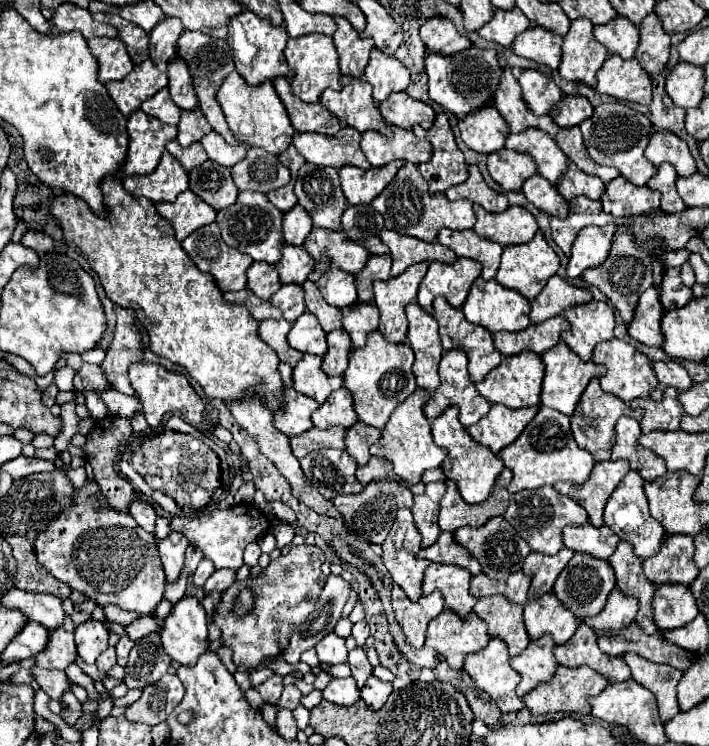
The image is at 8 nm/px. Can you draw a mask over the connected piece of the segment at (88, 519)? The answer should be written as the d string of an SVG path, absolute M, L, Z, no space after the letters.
M88 481L84 489L76 491L76 505L64 511L40 537L36 539L38 561L50 573L70 585L74 591L88 595L98 605L118 605L124 611L138 615L152 615L164 597L164 569L158 557L156 539L136 525L130 515L102 509L96 501L98 485Z

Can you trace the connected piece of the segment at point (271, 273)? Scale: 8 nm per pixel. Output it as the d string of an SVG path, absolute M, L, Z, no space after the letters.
M252 263L248 267L248 289L260 299L270 299L280 289L280 277L270 263Z

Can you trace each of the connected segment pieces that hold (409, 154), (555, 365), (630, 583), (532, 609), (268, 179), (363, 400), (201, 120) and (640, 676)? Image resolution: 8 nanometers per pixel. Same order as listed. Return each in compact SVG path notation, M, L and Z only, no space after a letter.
M392 127L392 137L384 137L378 131L362 133L362 151L372 167L382 167L394 159L410 163L426 163L432 157L432 147L426 139L418 139L410 129Z
M560 341L558 345L554 345L552 349L548 349L542 355L542 361L546 365L546 375L544 375L544 387L540 391L540 403L544 407L556 409L564 415L572 415L576 409L576 403L580 399L580 395L584 393L586 385L590 383L592 377L600 377L604 373L604 367L596 365L594 361L582 361L564 341Z
M620 541L614 555L608 561L616 571L616 587L620 587L622 593L634 595L640 601L636 623L646 633L658 633L660 629L656 627L654 615L652 615L652 597L656 587L652 585L652 581L644 577L642 561L634 555L632 545L628 541Z
M550 591L538 599L526 601L524 623L532 639L544 633L552 633L554 643L560 645L576 633L582 619L568 611L560 601L556 601L556 595Z
M250 147L248 155L232 167L232 179L238 191L260 191L268 193L290 181L290 171L276 155L260 147Z
M372 331L368 341L360 349L350 349L348 369L344 371L344 387L352 393L354 411L362 423L376 429L384 429L392 411L416 389L416 379L412 373L414 353L408 343L390 343L380 331Z
M192 109L192 111L182 111L180 123L178 123L178 143L182 147L188 147L196 141L200 141L202 135L210 133L212 129L208 129L208 121L206 117L200 113L200 109Z
M624 653L622 655L628 667L632 669L632 677L646 689L650 689L658 699L660 719L670 721L680 709L676 701L676 685L682 677L680 669L674 669L670 665L652 663L644 657L638 657L636 653Z

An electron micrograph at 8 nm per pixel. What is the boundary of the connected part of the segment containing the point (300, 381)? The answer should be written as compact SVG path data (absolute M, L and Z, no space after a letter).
M304 355L304 359L294 367L292 381L298 393L308 395L318 403L324 403L332 391L342 387L342 377L328 377L320 369L320 365L322 365L322 357Z

